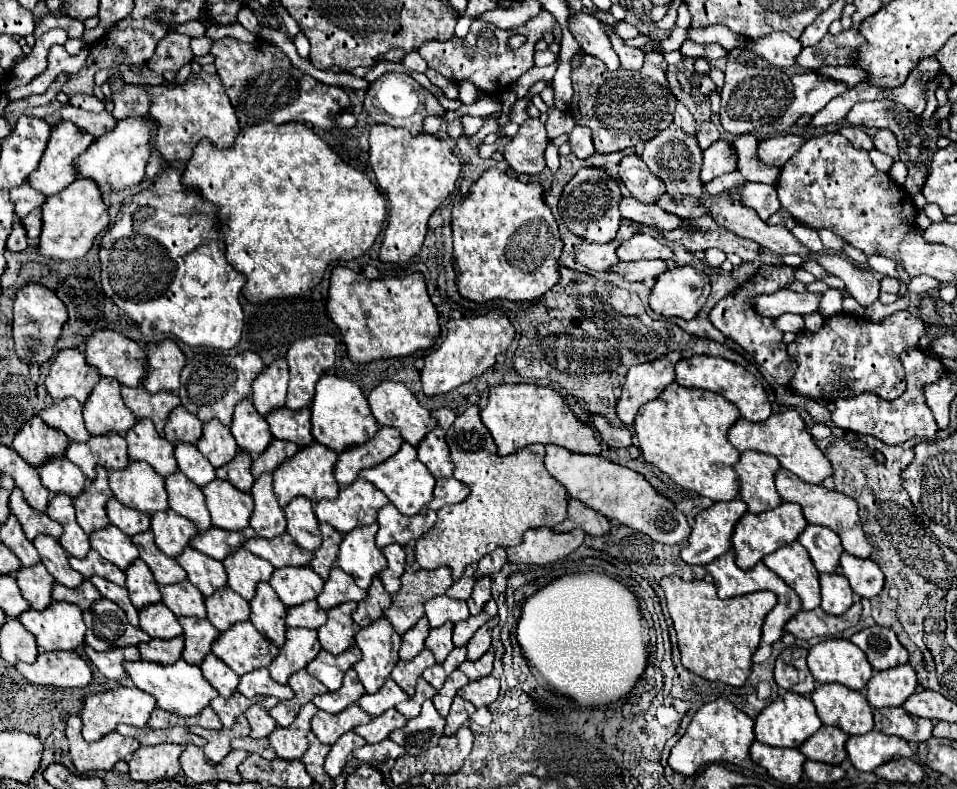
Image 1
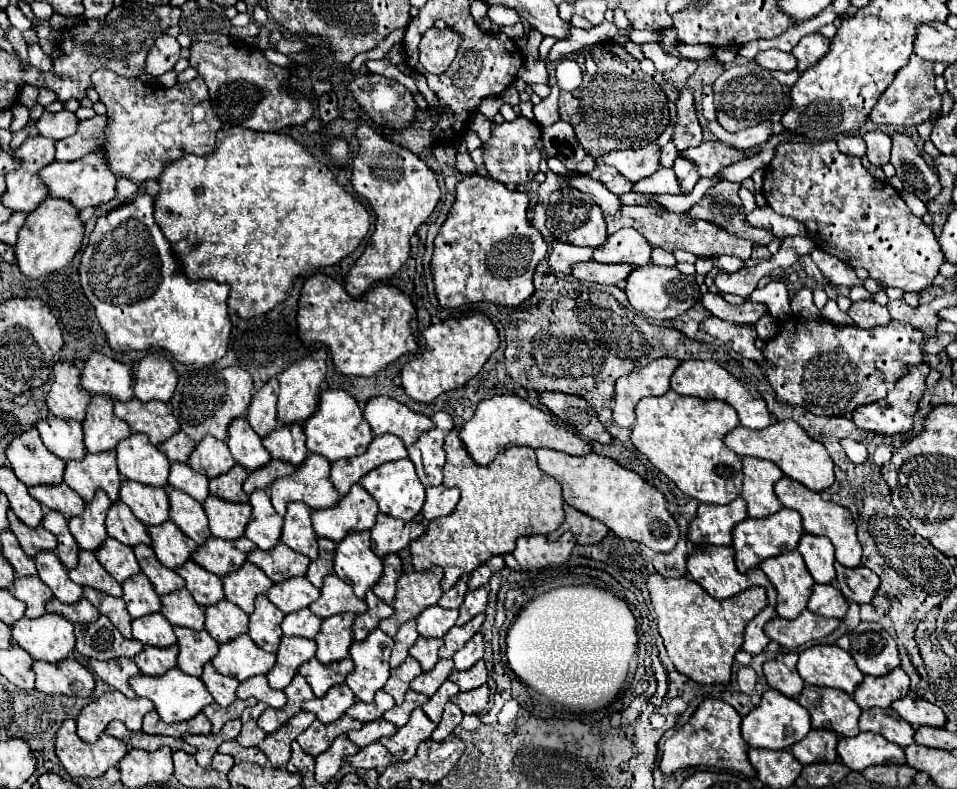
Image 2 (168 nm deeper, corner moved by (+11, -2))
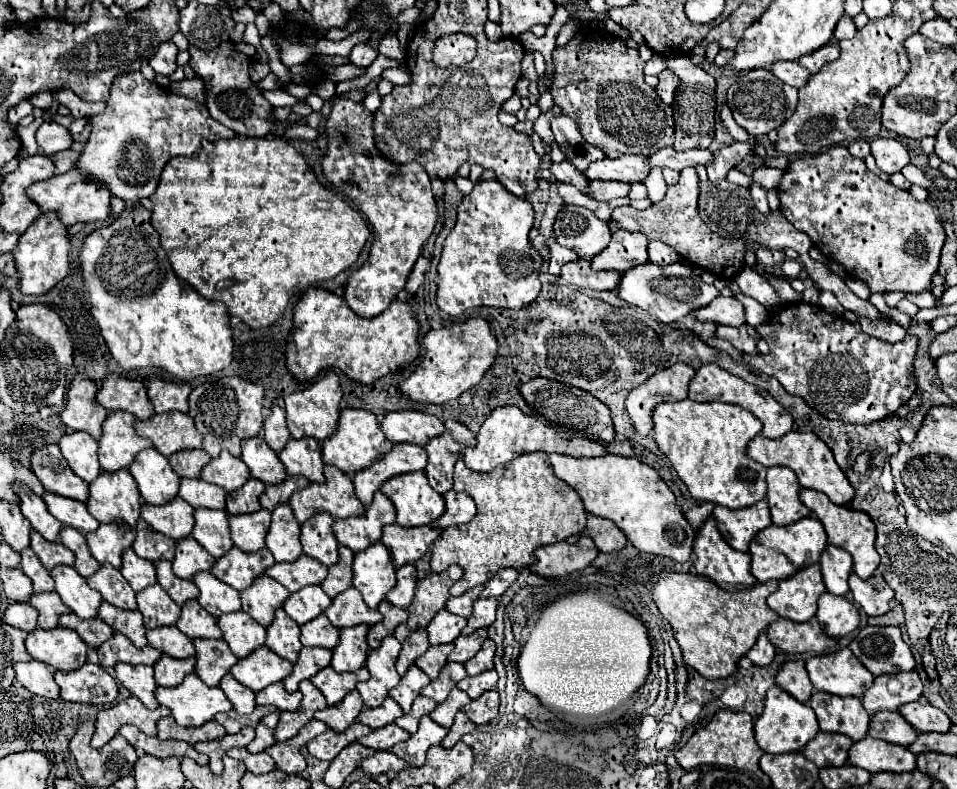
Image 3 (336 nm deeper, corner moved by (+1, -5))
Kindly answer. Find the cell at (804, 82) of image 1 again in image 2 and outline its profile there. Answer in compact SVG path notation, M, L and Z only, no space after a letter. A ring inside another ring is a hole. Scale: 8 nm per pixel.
M765 121L765 123L759 123L757 127L751 127L739 133L729 133L719 123L709 123L709 131L715 135L717 141L723 141L735 149L747 151L747 149L763 145L771 137L771 123Z

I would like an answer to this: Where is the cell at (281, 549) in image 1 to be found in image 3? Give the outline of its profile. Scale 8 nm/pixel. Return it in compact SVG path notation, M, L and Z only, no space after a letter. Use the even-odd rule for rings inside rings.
M301 554L299 560L293 562L275 562L265 570L265 574L281 582L289 592L297 592L303 586L321 584L321 580L327 576L327 566L307 554Z

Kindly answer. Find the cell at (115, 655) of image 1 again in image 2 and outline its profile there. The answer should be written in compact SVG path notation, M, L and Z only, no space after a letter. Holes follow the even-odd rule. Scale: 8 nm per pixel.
M91 659L89 667L93 673L97 673L111 689L121 691L125 697L135 699L135 691L129 685L129 679L139 673L139 667L131 659L111 659L111 661L97 661Z

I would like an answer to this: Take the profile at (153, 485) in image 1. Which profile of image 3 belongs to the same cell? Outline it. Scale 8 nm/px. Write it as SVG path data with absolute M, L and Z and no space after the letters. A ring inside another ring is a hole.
M173 498L167 506L147 506L141 504L141 518L157 532L181 540L191 534L193 528L193 510L181 498Z

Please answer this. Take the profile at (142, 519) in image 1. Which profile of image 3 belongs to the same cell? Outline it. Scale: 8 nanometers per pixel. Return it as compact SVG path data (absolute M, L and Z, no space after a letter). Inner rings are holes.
M139 520L133 550L135 550L137 556L141 556L145 560L171 560L173 554L175 554L175 540L167 538L165 534L155 532L147 522ZM159 542L165 542L167 550L159 550L157 548Z

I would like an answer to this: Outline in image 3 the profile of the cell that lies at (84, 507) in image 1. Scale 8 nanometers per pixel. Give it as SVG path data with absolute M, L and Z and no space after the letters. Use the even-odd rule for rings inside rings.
M125 522L101 524L95 532L85 534L93 558L101 564L109 562L115 568L121 566L121 554L125 548L131 546L133 536L135 536L135 528L127 526Z

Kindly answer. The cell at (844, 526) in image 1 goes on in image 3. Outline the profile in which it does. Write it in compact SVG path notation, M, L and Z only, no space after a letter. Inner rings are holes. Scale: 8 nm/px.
M801 488L799 490L799 500L815 514L815 518L825 526L825 532L827 532L827 538L829 538L829 544L835 544L843 550L847 550L853 558L853 570L859 578L871 578L877 564L879 564L879 554L875 550L875 524L871 522L871 518L865 514L865 512L855 512L853 508L847 508L847 506L839 506L839 504L833 504L825 494L817 492L817 490L807 490L807 488Z

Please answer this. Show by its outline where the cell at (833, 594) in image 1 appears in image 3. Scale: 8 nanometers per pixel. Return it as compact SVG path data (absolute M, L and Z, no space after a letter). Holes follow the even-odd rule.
M825 592L819 598L817 620L829 636L841 638L859 626L859 612L843 596L835 596L835 594Z

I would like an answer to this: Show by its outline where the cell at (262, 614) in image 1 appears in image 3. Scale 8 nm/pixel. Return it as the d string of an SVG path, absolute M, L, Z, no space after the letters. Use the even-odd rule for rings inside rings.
M283 610L275 612L275 618L271 622L271 626L267 626L267 640L265 644L279 654L281 658L295 662L297 654L301 650L301 642L299 642L299 624L289 618Z

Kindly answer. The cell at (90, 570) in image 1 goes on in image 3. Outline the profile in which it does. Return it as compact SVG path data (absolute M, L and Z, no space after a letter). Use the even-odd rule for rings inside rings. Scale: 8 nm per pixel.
M101 566L91 578L87 578L87 584L97 590L103 600L111 602L117 608L123 610L135 610L135 592L129 586L129 582L121 576L119 570L115 570L113 566Z

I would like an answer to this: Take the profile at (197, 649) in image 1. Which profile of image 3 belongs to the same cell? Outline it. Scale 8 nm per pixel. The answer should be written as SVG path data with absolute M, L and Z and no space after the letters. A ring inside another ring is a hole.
M193 638L193 646L195 646L195 658L197 658L195 674L207 686L219 686L219 680L237 662L237 656L231 654L225 640Z

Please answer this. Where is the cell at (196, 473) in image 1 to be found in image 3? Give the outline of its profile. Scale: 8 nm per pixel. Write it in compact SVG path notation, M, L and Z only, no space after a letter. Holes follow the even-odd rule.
M181 478L181 490L179 490L179 498L187 500L193 508L219 508L225 510L225 496L227 492L211 482L203 482L203 478Z

